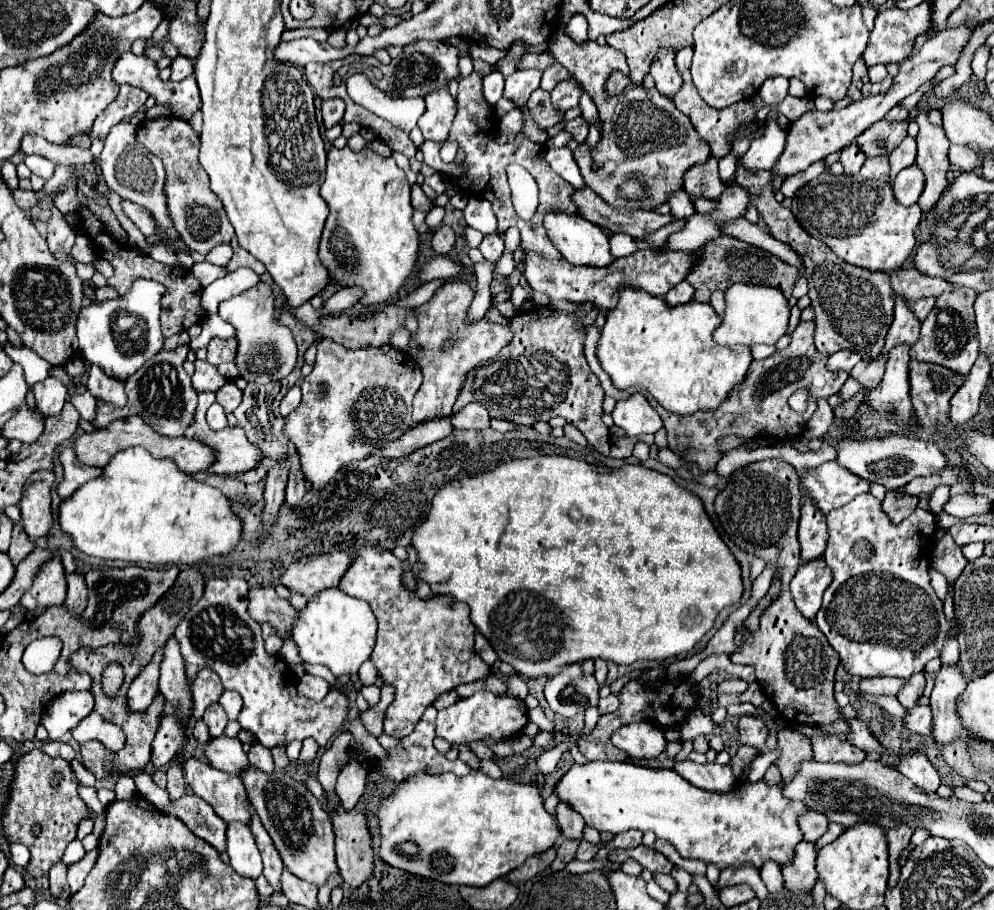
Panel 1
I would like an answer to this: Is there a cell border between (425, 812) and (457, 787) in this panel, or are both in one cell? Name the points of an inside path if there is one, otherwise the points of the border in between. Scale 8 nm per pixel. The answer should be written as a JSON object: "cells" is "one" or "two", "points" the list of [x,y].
{"cells":"one","points":[[439,794]]}

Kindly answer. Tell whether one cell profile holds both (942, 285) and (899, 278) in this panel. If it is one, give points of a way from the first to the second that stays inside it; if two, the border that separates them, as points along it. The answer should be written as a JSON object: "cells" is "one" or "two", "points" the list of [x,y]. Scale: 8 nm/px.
{"cells":"one","points":[[921,282]]}

